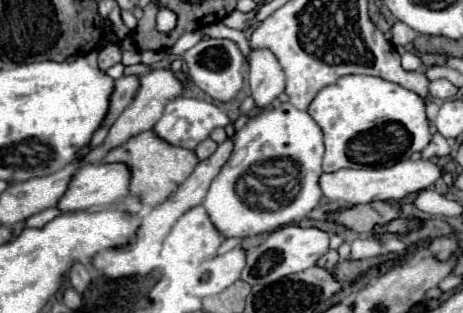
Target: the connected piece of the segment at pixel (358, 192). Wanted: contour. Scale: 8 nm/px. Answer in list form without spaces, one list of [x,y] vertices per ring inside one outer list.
[[[399,161],[391,167],[383,169],[339,169],[335,173],[321,175],[321,189],[323,195],[331,201],[345,201],[345,203],[371,203],[371,201],[401,201],[409,195],[417,195],[423,189],[429,189],[439,177],[443,169],[431,161]]]

